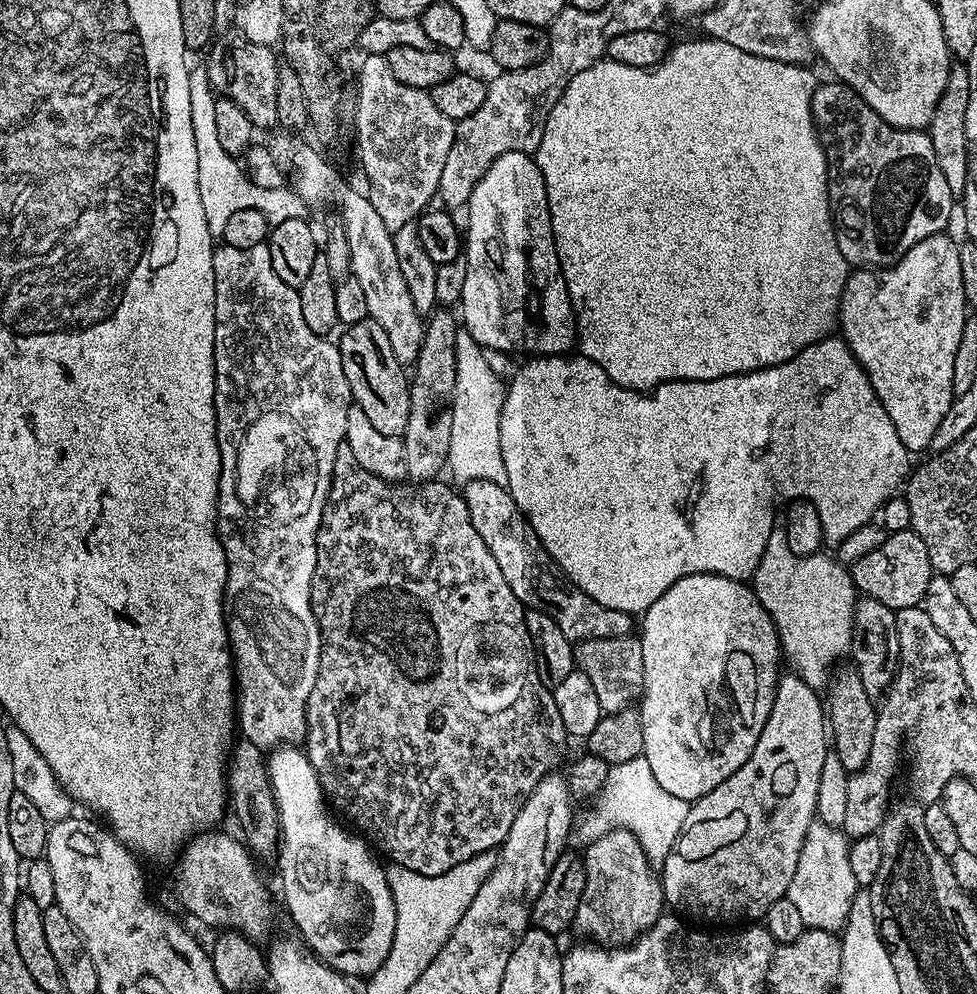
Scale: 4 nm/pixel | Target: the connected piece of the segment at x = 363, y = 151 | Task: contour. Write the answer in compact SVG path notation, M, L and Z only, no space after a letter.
M365 55L363 59L356 76L356 152L360 155L360 168L368 179L367 198L374 210L378 210L382 222L395 234L402 226L413 223L431 205L428 203L437 199L442 166L446 166L446 154L454 146L457 121L446 118L425 89L402 86L390 74L384 56Z

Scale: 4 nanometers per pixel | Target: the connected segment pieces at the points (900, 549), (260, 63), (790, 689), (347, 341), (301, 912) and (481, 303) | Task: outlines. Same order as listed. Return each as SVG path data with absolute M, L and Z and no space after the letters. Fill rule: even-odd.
M911 530L888 534L884 545L858 558L851 565L850 571L857 593L867 599L882 602L894 610L923 605L926 586L930 586L934 575L926 542L922 542L922 538L918 538L918 534Z
M231 35L224 36L221 40L219 37L207 53L206 67L212 91L225 100L238 102L238 106L246 110L253 129L275 129L278 118L278 56L276 60L273 49L267 44L255 44L245 36Z
M781 675L776 682L776 693L770 710L770 718L766 718L766 726L762 726L762 734L758 734L758 742L754 746L750 758L746 758L743 766L734 770L734 774L730 774L730 778L726 778L726 782L722 782L722 786L714 786L714 790L710 790L710 794L706 794L689 807L684 828L681 830L676 844L670 850L670 854L664 860L660 876L665 903L679 915L687 919L692 918L694 920L691 921L694 922L700 922L696 920L722 922L736 918L756 918L758 920L764 916L770 905L787 895L789 884L794 878L794 870L798 870L798 858L802 854L804 839L810 826L817 819L816 803L818 802L819 779L822 776L823 760L830 751L830 736L826 731L826 708L821 697L819 700L816 696L819 696L817 689L809 686L800 676Z
M369 318L347 325L343 331L339 333L341 336L338 347L342 370L346 370L346 382L350 382L355 407L366 414L368 421L381 434L403 437L406 422L410 418L410 380L406 375L405 365L394 358L394 350L390 346L390 338L386 338L386 330L382 330L378 322Z
M281 746L267 757L266 763L268 765L268 777L272 783L272 793L276 799L278 818L280 819L280 847L278 849L278 861L280 860L280 888L284 891L284 904L288 907L288 914L300 930L298 934L303 940L303 943L307 945L315 955L319 956L325 964L329 964L334 971L340 972L343 976L349 978L357 978L356 976L367 978L378 970L378 966L382 966L382 962L386 962L386 958L390 954L392 943L394 942L396 911L394 910L394 898L390 894L388 874L385 865L380 865L379 862L372 857L372 855L374 855L373 849L369 847L355 831L349 830L343 823L340 823L341 825L336 824L337 817L330 811L330 805L324 795L322 786L318 782L318 774L314 774L314 766L310 766L310 762L308 761L307 751L301 750L296 746Z
M507 152L498 157L497 160L482 174L482 178L474 186L466 205L468 212L468 228L466 224L466 286L462 286L462 298L458 305L459 315L462 317L463 327L478 342L481 348L496 352L528 352L529 357L534 356L563 356L573 351L577 343L576 335L576 311L572 309L572 299L567 293L566 282L560 272L559 258L555 250L555 238L551 230L550 210L546 198L546 186L542 174L538 170L535 159L527 152Z

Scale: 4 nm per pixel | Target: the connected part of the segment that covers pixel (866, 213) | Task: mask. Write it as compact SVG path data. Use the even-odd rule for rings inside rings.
M839 82L832 84L821 83L814 90L812 95L812 120L816 124L816 134L820 138L820 145L824 147L826 162L828 163L828 201L832 207L832 224L836 228L836 237L838 238L838 250L842 250L842 258L846 258L849 266L855 266L857 269L871 268L890 268L898 263L907 252L918 242L922 242L931 236L939 236L945 231L944 228L954 216L954 194L946 183L946 177L942 174L942 169L938 167L938 158L934 158L934 146L930 142L927 131L917 130L915 128L895 128L872 109L854 90L850 90L846 85Z

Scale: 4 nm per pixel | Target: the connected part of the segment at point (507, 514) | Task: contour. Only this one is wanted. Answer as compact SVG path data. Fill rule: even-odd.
M474 479L463 487L462 495L470 510L471 524L486 543L490 554L505 575L510 590L525 606L537 609L554 618L568 640L579 642L594 637L620 637L629 635L634 628L631 613L610 610L595 602L580 587L573 586L549 552L542 546L541 539L534 533L529 520L518 510L517 504L505 485L486 479Z

